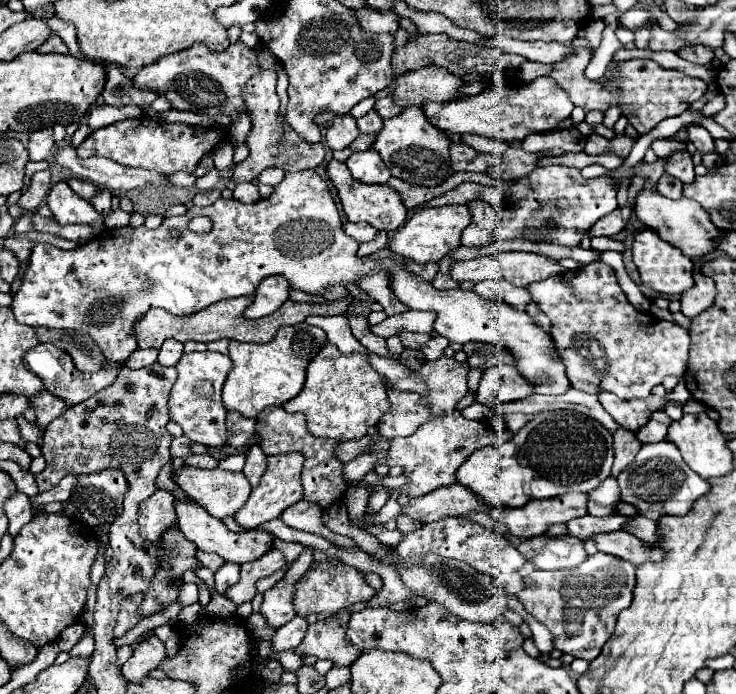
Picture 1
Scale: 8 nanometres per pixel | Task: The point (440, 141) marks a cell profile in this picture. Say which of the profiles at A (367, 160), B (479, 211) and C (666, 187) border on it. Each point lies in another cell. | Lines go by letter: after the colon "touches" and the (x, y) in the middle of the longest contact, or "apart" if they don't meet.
A: touches (382, 160)
B: apart
C: apart

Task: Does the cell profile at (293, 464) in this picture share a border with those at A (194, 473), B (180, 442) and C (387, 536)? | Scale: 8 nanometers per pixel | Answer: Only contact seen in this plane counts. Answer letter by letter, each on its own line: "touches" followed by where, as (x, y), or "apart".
A: touches (244, 503)
B: apart
C: apart

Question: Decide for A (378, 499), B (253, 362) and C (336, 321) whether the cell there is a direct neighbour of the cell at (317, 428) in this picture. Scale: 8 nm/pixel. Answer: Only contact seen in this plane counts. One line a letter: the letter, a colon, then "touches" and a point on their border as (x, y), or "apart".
A: apart
B: touches (305, 376)
C: touches (343, 352)

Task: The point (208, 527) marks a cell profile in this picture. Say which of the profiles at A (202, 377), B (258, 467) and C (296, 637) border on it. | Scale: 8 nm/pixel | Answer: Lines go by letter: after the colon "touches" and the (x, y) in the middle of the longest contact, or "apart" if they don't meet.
A: apart
B: apart
C: apart

